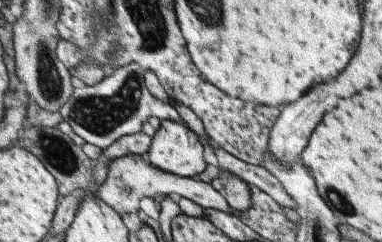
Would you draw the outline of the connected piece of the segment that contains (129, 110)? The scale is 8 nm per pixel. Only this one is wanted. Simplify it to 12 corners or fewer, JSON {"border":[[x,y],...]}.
{"border":[[137,63],[78,83],[63,119],[102,150],[149,117],[182,121]]}

